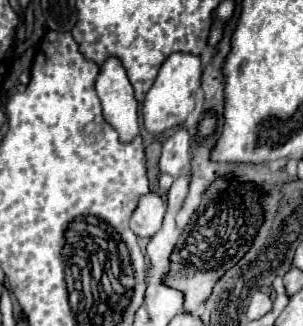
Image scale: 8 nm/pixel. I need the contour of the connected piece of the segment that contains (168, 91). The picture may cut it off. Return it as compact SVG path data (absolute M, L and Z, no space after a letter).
M185 52L171 54L163 62L155 84L151 86L151 90L145 96L145 102L143 102L143 108L141 108L145 130L149 134L161 136L163 132L167 132L171 128L181 126L185 122L185 118L195 108L199 88L201 88L201 60L199 60L199 56L185 54Z

